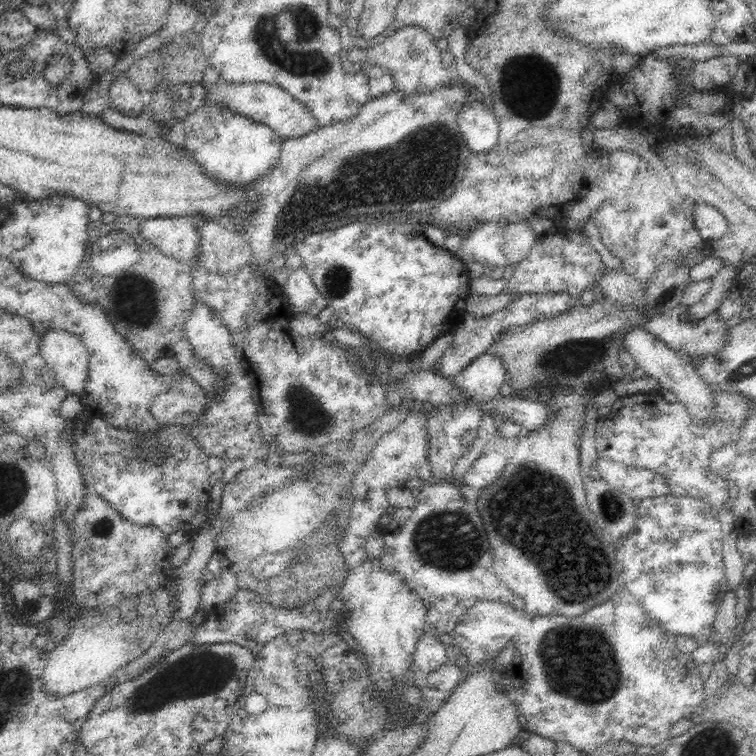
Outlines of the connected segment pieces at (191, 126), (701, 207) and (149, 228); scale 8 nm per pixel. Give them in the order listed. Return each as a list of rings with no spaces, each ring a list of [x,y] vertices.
[[[204,103],[185,116],[182,127],[181,143],[192,152],[196,163],[204,168],[204,173],[232,187],[245,187],[259,179],[278,162],[281,153],[283,139],[277,136],[275,130],[225,109],[220,103]]]
[[[710,201],[696,204],[692,215],[700,237],[706,242],[719,240],[728,232],[728,219]]]
[[[186,216],[140,219],[139,232],[158,252],[188,263],[199,254],[201,239],[196,224],[198,220]]]

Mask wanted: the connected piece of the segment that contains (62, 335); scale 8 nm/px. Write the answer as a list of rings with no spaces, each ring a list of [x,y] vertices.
[[[46,328],[40,335],[40,355],[52,369],[57,384],[69,394],[84,395],[89,378],[89,354],[84,343],[65,330]]]

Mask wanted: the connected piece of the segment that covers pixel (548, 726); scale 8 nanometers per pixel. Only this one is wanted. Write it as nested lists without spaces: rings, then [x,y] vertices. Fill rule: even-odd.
[[[622,587],[618,588],[612,595],[612,598],[590,608],[588,612],[584,612],[584,616],[578,615],[574,616],[574,618],[553,614],[534,617],[524,609],[516,609],[511,604],[497,603],[494,601],[478,601],[470,608],[467,608],[466,612],[460,617],[459,623],[455,626],[449,642],[452,645],[452,649],[460,657],[469,661],[476,660],[477,662],[484,662],[484,658],[490,652],[493,656],[509,653],[519,663],[519,669],[524,670],[524,674],[520,674],[520,676],[526,680],[526,686],[524,686],[524,692],[522,693],[523,699],[518,703],[517,709],[522,714],[522,721],[526,724],[526,733],[536,734],[551,739],[552,741],[564,741],[572,745],[575,750],[580,751],[582,754],[592,753],[596,748],[600,748],[600,746],[608,744],[608,742],[622,740],[622,738],[626,738],[627,742],[635,746],[650,745],[657,751],[660,745],[672,736],[671,732],[674,726],[679,722],[683,722],[684,719],[688,719],[690,713],[696,707],[699,707],[699,704],[707,696],[703,691],[705,678],[702,678],[698,672],[698,663],[691,654],[680,652],[678,648],[678,635],[666,632],[663,628],[660,628],[660,623],[642,608],[642,605],[636,600],[635,596]],[[534,664],[538,664],[538,670],[544,670],[544,672],[538,672],[536,674],[538,678],[530,678],[530,676],[534,676],[534,672],[532,674],[526,674],[526,672],[530,672],[530,668]]]

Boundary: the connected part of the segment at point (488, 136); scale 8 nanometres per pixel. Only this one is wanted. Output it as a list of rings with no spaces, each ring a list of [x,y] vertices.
[[[469,101],[456,114],[457,127],[472,153],[497,149],[499,122],[482,101]]]

